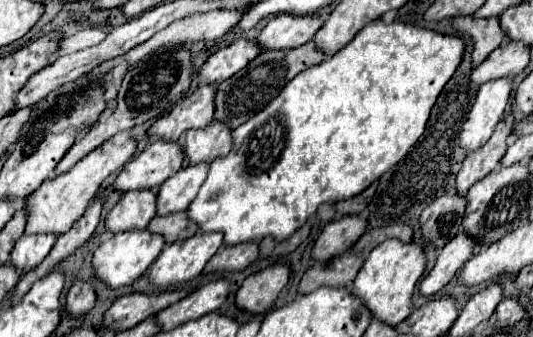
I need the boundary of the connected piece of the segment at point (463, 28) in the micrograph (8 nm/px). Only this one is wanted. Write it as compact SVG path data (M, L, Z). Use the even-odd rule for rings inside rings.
M454 17L452 27L458 37L472 41L472 67L480 65L502 41L504 33L500 29L498 17L474 19L474 17Z

